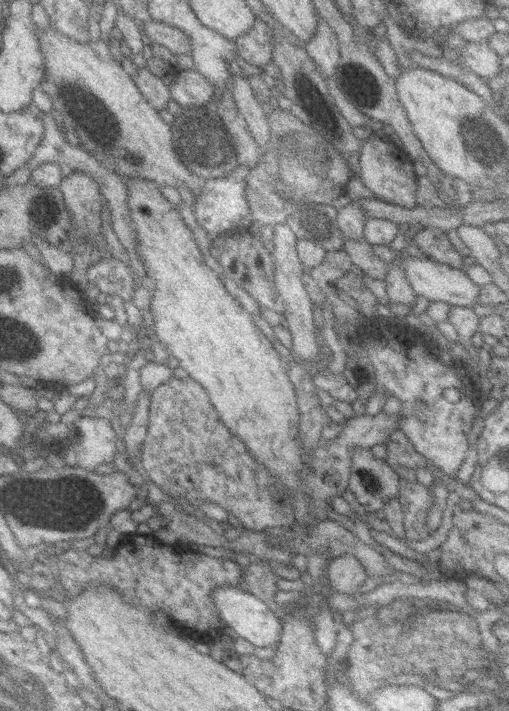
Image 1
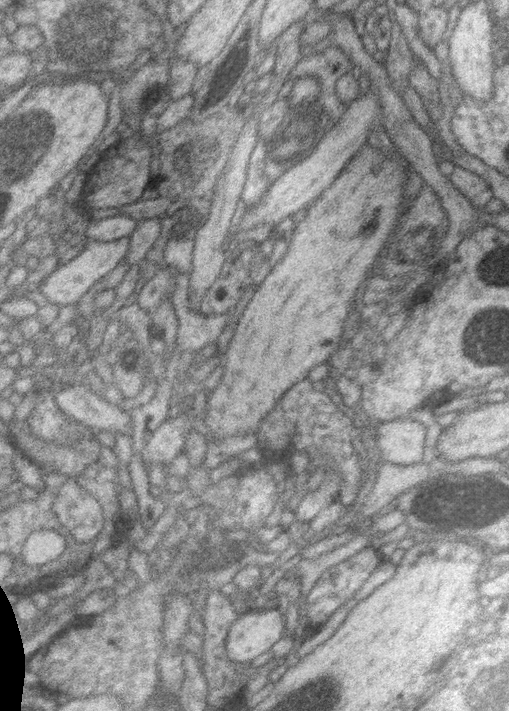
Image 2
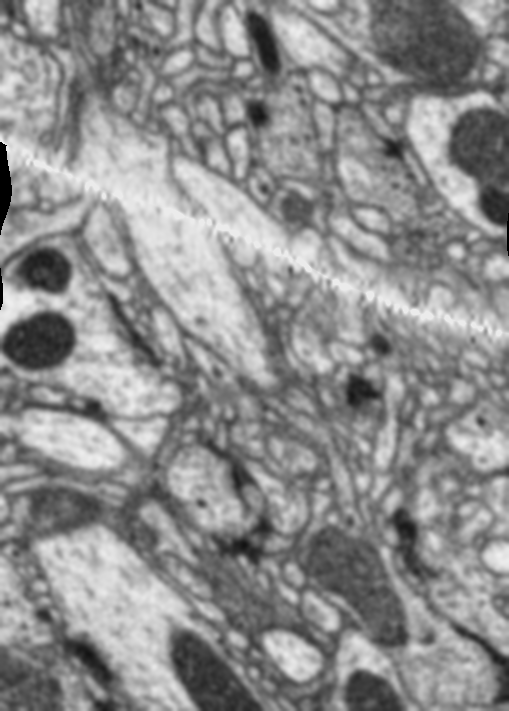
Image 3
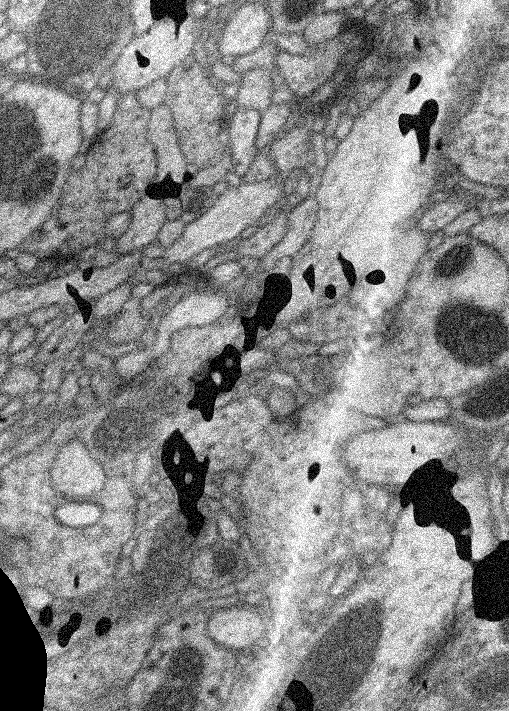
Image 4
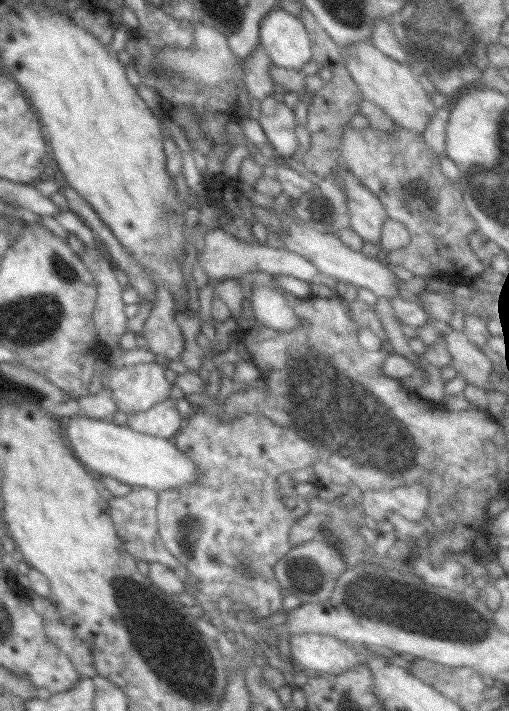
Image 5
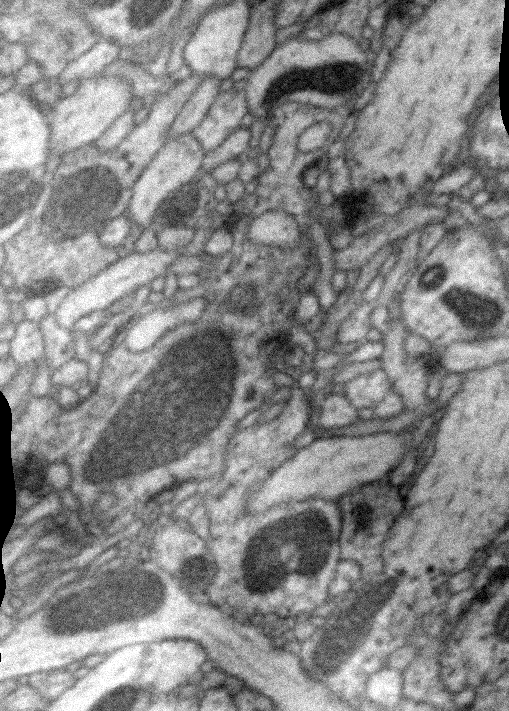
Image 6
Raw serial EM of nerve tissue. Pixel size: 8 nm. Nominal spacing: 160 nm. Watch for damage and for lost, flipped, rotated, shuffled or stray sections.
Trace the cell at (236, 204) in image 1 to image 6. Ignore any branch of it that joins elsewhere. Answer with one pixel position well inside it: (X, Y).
(225, 115)

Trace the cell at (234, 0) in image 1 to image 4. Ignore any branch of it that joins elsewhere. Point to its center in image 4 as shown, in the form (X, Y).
(245, 30)

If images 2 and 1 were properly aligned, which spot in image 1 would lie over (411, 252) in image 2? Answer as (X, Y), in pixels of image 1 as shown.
(95, 253)

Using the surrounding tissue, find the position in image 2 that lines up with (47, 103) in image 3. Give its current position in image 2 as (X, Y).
(460, 115)

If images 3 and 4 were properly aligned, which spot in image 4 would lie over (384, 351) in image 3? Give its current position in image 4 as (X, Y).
(130, 347)

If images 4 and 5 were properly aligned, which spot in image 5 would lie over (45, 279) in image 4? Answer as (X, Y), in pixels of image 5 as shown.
(474, 283)

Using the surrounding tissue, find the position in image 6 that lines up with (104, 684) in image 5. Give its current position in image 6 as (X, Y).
(404, 684)

